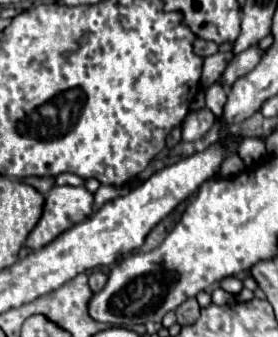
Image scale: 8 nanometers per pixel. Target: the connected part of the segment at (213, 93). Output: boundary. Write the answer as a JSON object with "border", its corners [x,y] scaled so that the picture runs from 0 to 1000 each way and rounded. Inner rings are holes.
{"border":[[[788,243],[759,249],[759,255],[737,267],[737,309],[745,309],[745,320],[752,320],[781,350],[788,350],[795,332],[802,332],[809,297],[817,297],[817,273],[809,273],[809,261],[802,261]]]}

